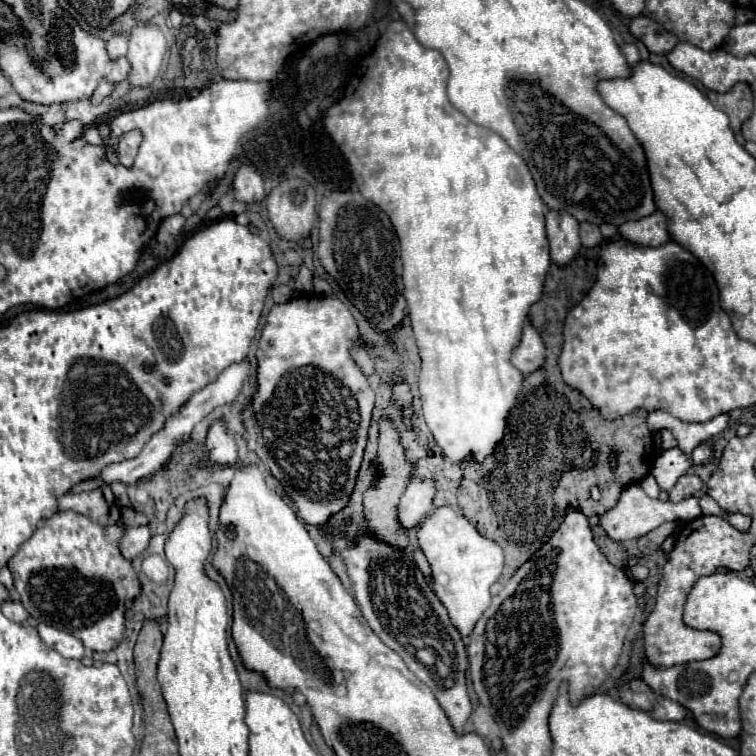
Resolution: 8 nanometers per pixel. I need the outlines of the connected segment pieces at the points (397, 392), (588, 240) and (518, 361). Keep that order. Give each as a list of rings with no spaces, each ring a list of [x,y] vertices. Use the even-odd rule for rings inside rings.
[[[402,383],[402,385],[394,385],[394,401],[404,407],[404,417],[406,417],[406,421],[408,421],[410,415],[412,415],[412,407],[410,407],[412,395],[410,395],[408,385],[404,385],[404,383]]]
[[[588,221],[580,223],[580,239],[582,239],[584,247],[596,247],[596,245],[600,245],[604,241],[604,237],[600,233],[600,227],[590,225]]]
[[[524,323],[522,339],[514,347],[514,351],[510,355],[510,363],[518,371],[528,375],[544,365],[544,357],[546,357],[546,349],[544,349],[544,343],[542,343],[538,331],[534,327],[530,329],[530,323]]]

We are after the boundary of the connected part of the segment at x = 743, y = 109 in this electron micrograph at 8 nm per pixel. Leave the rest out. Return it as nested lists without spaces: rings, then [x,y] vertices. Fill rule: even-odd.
[[[736,83],[728,93],[722,95],[710,91],[708,97],[716,109],[722,109],[730,117],[732,131],[740,131],[742,123],[752,113],[752,91],[746,83]]]

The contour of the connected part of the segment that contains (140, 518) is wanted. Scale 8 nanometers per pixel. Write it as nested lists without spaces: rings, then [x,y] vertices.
[[[122,507],[122,523],[126,527],[136,527],[136,525],[146,525],[148,517],[132,507]]]

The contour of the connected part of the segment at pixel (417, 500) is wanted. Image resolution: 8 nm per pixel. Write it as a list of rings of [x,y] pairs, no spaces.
[[[414,477],[406,487],[398,505],[400,523],[406,529],[412,529],[414,525],[418,525],[422,517],[430,511],[434,497],[436,497],[436,481]]]

